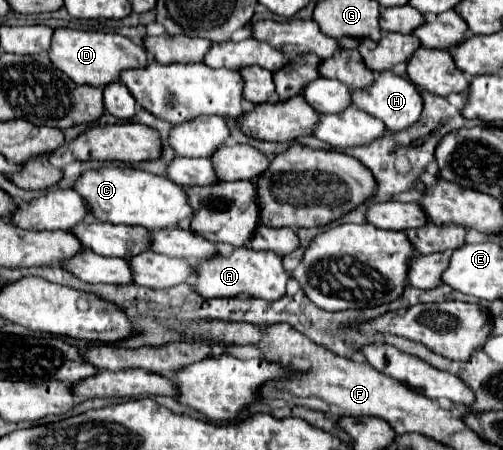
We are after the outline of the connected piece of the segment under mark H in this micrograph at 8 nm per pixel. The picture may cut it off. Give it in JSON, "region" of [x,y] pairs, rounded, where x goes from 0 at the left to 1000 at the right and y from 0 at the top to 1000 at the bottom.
{"region":[[[759,160],[740,191],[724,200],[700,200],[700,227],[708,227],[716,244],[755,262],[775,293],[799,293],[803,284],[819,284],[819,276],[835,267],[843,240],[843,222],[831,196],[811,173],[795,173],[783,160]]]}

